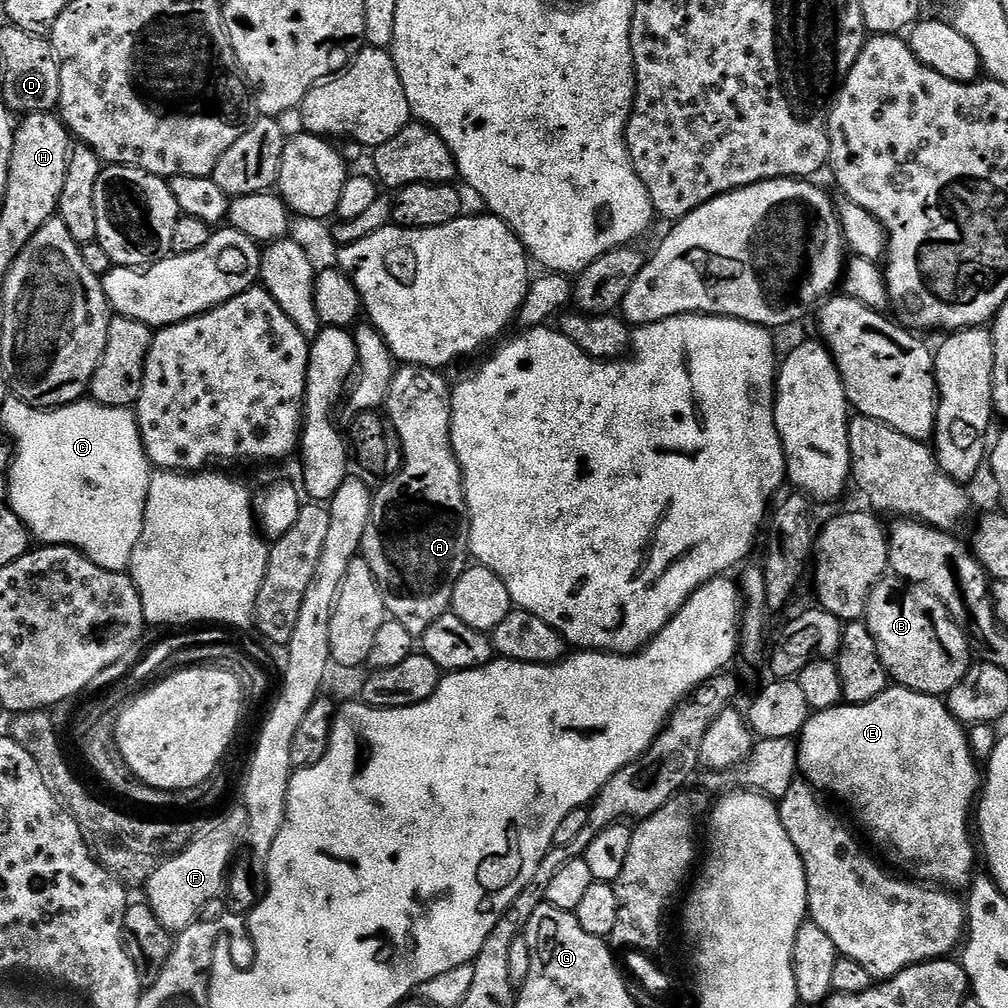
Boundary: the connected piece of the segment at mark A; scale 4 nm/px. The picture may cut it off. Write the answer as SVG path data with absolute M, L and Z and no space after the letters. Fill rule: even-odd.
M406 364L397 367L394 378L392 379L392 385L390 386L390 394L386 401L386 415L391 420L394 430L402 442L404 464L396 475L387 477L381 483L384 485L380 489L378 487L375 489L372 498L372 509L370 510L370 522L366 526L366 534L360 543L360 555L364 557L364 560L368 563L370 570L374 574L374 578L378 582L387 615L391 619L402 622L402 626L406 626L406 630L410 630L410 634L414 638L423 637L424 632L430 630L430 626L434 622L438 622L438 618L442 618L450 611L455 584L458 582L459 576L463 574L464 570L470 564L468 507L466 506L466 494L464 493L464 475L460 469L456 451L452 449L452 388L444 375L445 373L443 371L427 368L426 366L418 366L417 364Z

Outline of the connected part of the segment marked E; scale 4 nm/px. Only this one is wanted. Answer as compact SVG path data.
M890 686L878 698L874 698L865 704L839 703L835 708L813 712L808 717L806 726L800 731L798 737L799 745L799 775L807 783L816 789L817 793L829 792L836 800L841 800L850 811L856 815L858 823L864 827L864 832L893 860L904 868L909 868L911 875L921 882L931 882L937 886L947 886L952 890L960 890L969 883L973 875L972 863L978 860L978 848L974 843L974 836L968 833L968 815L973 815L974 805L978 800L978 793L982 788L982 768L978 763L978 757L972 751L969 733L965 725L954 719L950 714L947 703L941 697L927 696L921 692L915 692L909 688Z

